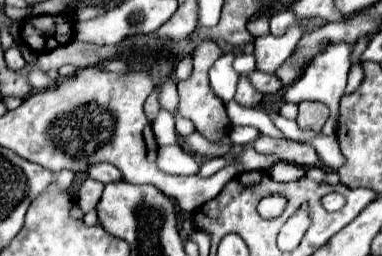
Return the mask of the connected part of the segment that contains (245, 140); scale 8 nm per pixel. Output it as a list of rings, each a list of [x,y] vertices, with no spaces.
[[[233,126],[229,132],[229,138],[233,144],[251,144],[259,136],[259,130],[253,126]]]

